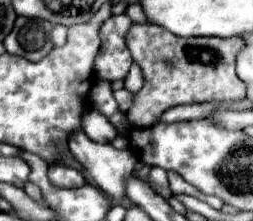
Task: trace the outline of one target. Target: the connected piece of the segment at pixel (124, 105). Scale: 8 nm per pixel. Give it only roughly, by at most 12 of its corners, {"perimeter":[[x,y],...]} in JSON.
{"perimeter":[[127,88],[115,92],[115,100],[123,112],[133,104],[133,92]]}

